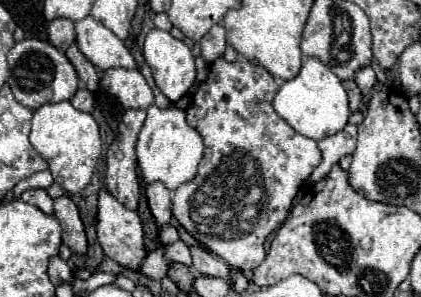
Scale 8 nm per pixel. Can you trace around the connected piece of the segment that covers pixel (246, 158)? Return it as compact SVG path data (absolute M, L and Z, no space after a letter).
M217 58L211 62L207 78L197 86L193 104L187 108L187 124L201 134L205 154L197 176L173 192L173 216L199 244L243 272L257 268L265 260L263 244L267 236L283 224L293 206L295 194L321 162L317 142L297 134L275 114L273 98L277 90L279 84L263 66L245 58L235 62Z

